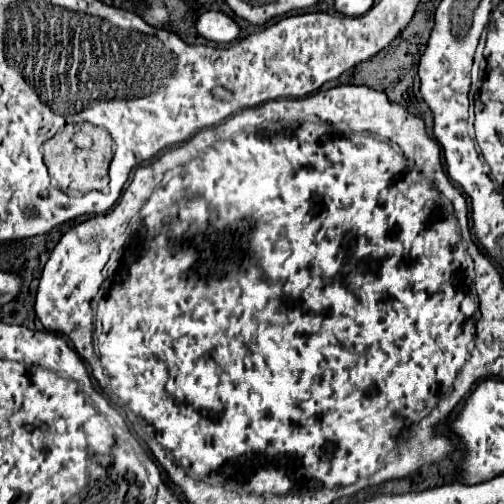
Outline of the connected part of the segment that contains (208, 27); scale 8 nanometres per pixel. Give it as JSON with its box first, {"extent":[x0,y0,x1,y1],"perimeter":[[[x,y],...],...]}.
{"extent":[195,10,239,44],"perimeter":[[[213,10],[201,14],[195,22],[195,28],[203,38],[219,42],[219,44],[233,42],[239,36],[239,26],[229,16],[223,12],[213,12]]]}

